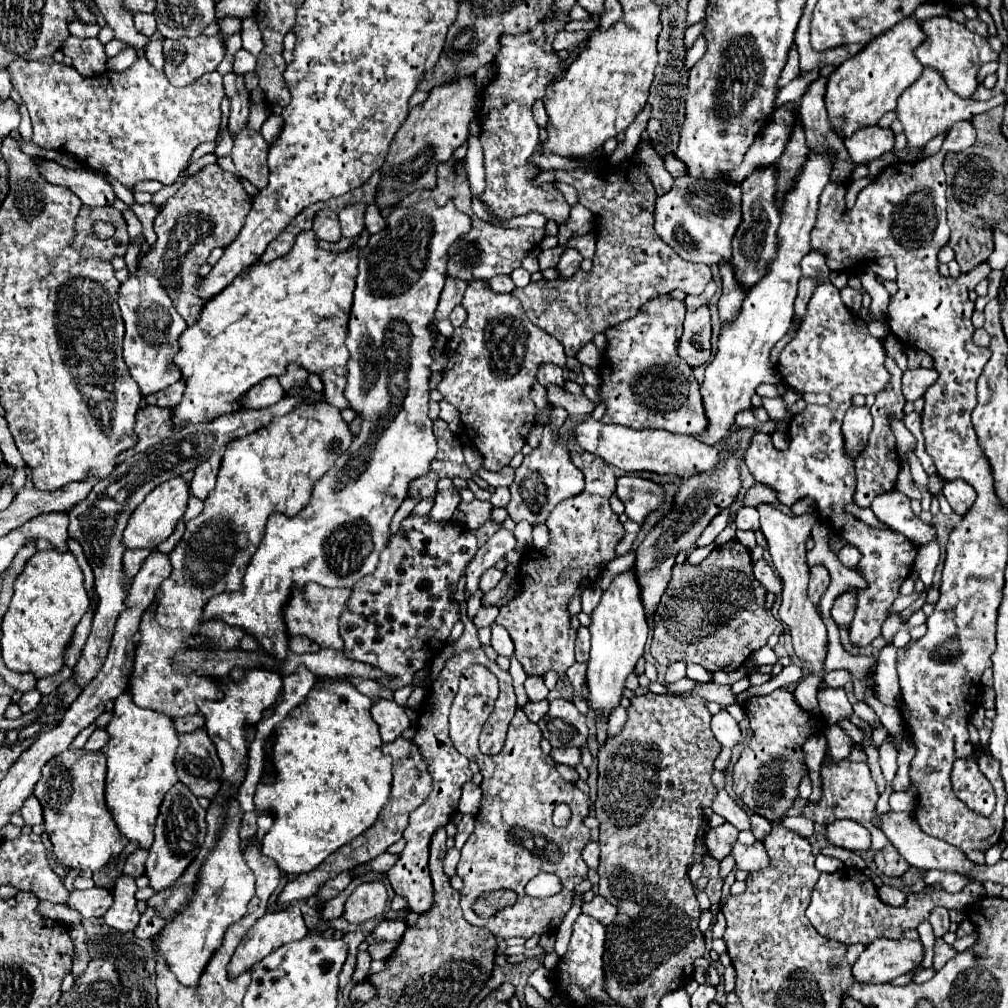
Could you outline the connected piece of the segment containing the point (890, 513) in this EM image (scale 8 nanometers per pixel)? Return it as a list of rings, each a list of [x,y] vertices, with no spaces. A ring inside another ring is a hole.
[[[884,493],[872,501],[870,509],[884,525],[902,533],[916,547],[924,547],[936,539],[936,529],[912,513],[910,499],[904,493]]]

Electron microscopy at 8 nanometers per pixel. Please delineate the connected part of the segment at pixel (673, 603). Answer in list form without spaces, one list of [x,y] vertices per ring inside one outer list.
[[[736,539],[716,547],[700,565],[674,565],[672,579],[654,611],[654,629],[650,653],[660,665],[676,661],[692,661],[702,665],[706,671],[736,671],[756,649],[768,643],[770,635],[782,635],[782,623],[774,619],[772,611],[764,609],[766,589],[752,575],[750,551]]]

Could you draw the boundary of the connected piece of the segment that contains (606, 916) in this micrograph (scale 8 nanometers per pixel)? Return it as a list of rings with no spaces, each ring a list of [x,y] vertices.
[[[596,895],[590,903],[582,903],[582,913],[594,917],[596,921],[600,921],[604,927],[610,925],[616,917],[616,907],[612,903],[608,903],[604,897]]]

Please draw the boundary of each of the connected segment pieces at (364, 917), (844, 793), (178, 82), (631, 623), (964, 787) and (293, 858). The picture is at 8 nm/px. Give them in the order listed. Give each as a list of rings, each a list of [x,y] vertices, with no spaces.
[[[380,881],[360,883],[346,901],[344,919],[354,925],[374,919],[384,913],[386,903],[388,903],[388,889],[384,883]]]
[[[842,759],[838,765],[822,765],[822,783],[824,783],[824,793],[820,803],[818,805],[808,803],[802,813],[804,817],[822,825],[828,825],[830,821],[836,821],[836,819],[872,821],[874,807],[878,801],[878,791],[866,763],[852,763],[848,759]]]
[[[198,35],[196,39],[164,41],[164,73],[174,87],[186,87],[204,73],[216,71],[224,59],[224,43],[218,37]]]
[[[634,567],[614,577],[612,585],[602,593],[602,599],[592,613],[590,633],[592,633],[592,649],[588,661],[588,689],[590,689],[588,703],[592,705],[596,715],[608,717],[610,711],[620,705],[624,681],[634,671],[636,661],[642,657],[648,639],[646,611],[642,605],[642,593],[638,587]]]
[[[974,757],[956,759],[952,769],[954,793],[976,813],[988,817],[994,811],[994,791],[990,781],[980,773]]]
[[[344,679],[318,681],[306,695],[304,703],[294,707],[290,715],[274,727],[274,743],[270,763],[274,781],[258,781],[254,807],[256,811],[268,811],[274,817],[274,825],[262,837],[262,855],[270,857],[280,871],[300,875],[316,869],[330,853],[356,839],[370,825],[374,825],[386,797],[390,795],[390,757],[382,755],[382,739],[378,725],[370,715],[372,699],[358,693],[358,689]]]

